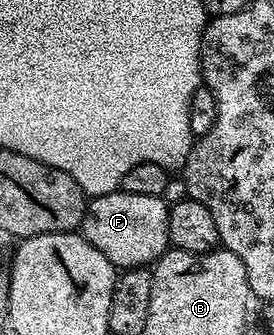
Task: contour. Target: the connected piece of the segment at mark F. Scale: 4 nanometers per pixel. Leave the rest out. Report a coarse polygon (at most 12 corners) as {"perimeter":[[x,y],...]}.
{"perimeter":[[122,190],[87,204],[81,234],[119,269],[171,247],[169,204]]}

